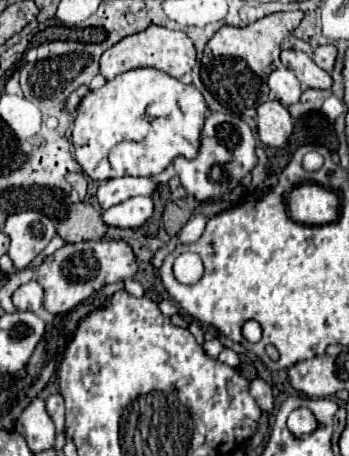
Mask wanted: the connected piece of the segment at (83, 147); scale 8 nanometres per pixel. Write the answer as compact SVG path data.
M146 67L120 73L112 81L106 81L104 87L88 91L82 97L72 129L72 145L76 161L80 163L82 171L94 181L122 177L142 159L144 159L144 177L158 175L178 155L184 155L186 159L196 157L200 147L200 131L204 125L204 111L206 111L204 97L194 85L184 85L182 81L170 77L160 69Z

